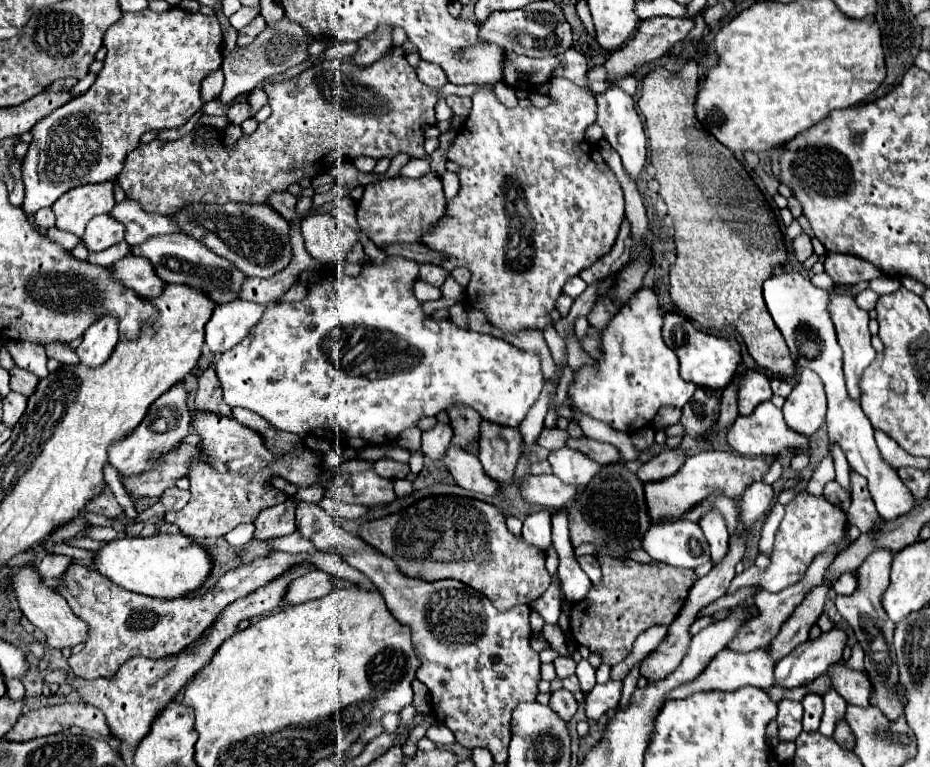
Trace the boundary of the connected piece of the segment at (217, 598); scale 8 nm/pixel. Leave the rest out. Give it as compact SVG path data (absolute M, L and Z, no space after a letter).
M272 552L264 558L256 558L254 562L242 564L236 570L220 576L218 584L208 590L204 596L188 596L188 598L148 598L136 592L128 592L108 578L104 578L96 570L88 570L84 566L72 564L66 572L64 588L58 592L68 600L72 612L88 624L88 638L84 642L84 650L72 654L68 664L78 678L96 680L96 678L114 678L116 670L132 656L146 658L166 658L182 652L186 646L196 642L200 634L216 620L216 616L238 598L244 598L258 588L270 584L282 574L290 572L296 566L312 564L310 554L288 554L288 552Z

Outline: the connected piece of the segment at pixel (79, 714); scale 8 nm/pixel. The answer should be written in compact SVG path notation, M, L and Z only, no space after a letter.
M80 702L80 704L58 704L58 706L38 708L30 710L28 714L22 714L16 726L6 734L6 740L28 742L38 736L58 734L62 728L70 726L78 726L84 732L94 732L112 738L104 714L94 706Z

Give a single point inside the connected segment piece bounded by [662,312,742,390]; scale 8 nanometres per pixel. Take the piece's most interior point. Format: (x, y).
(705, 360)

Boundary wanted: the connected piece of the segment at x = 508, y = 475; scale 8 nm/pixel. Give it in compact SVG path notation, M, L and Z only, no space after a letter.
M486 420L482 422L478 458L492 478L500 482L512 482L514 468L522 452L524 440L518 428L496 426Z

